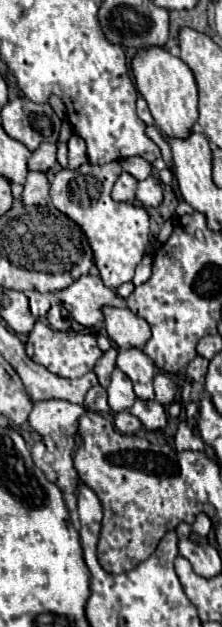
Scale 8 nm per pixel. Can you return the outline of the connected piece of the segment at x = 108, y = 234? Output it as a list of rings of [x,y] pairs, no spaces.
[[[108,162],[102,166],[84,164],[78,170],[60,170],[50,184],[52,204],[62,210],[70,220],[82,226],[90,248],[94,250],[94,266],[102,282],[116,290],[120,284],[130,282],[134,276],[134,268],[144,256],[144,248],[148,244],[148,214],[140,206],[114,202],[110,198],[110,190],[114,180],[122,174],[120,162]]]

